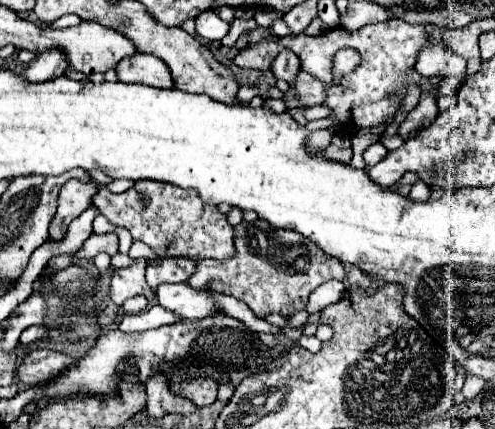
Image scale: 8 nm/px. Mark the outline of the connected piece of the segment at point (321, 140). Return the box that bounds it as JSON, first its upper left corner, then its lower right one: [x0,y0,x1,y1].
[309,131,331,151]

